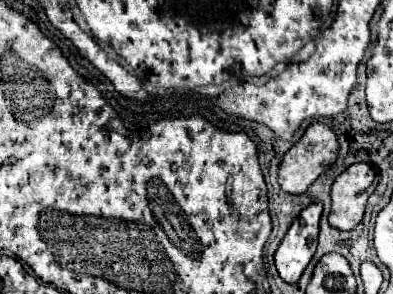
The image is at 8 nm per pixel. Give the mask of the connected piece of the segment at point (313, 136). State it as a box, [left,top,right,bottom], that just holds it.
[278,122,338,194]

